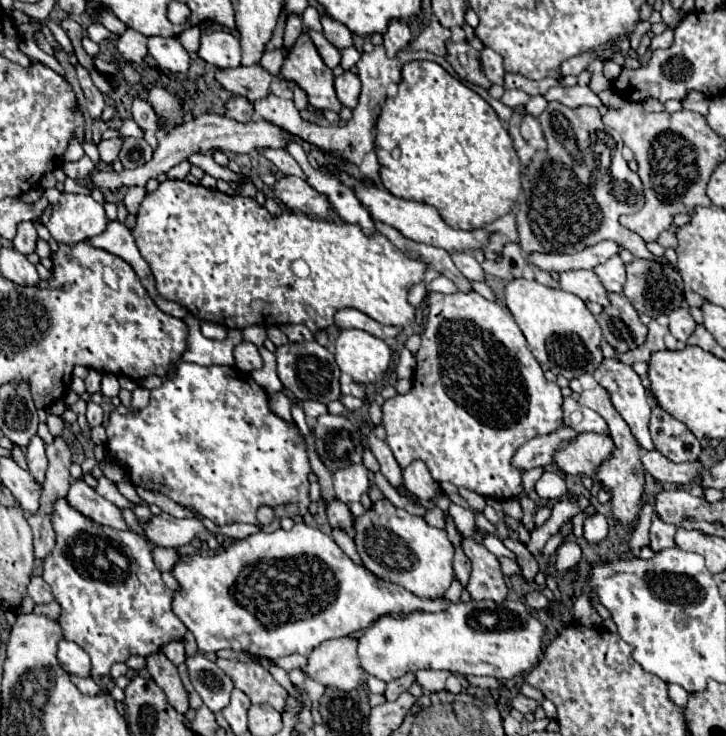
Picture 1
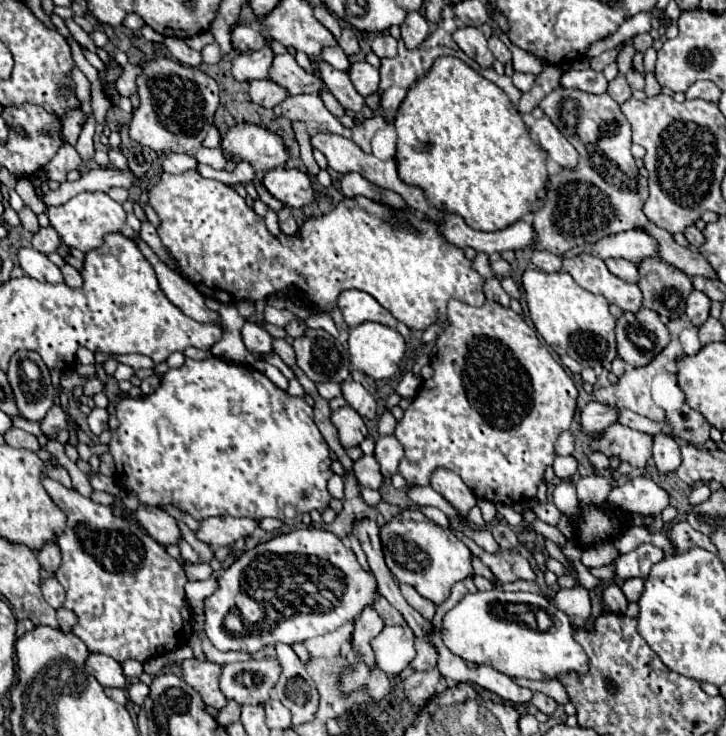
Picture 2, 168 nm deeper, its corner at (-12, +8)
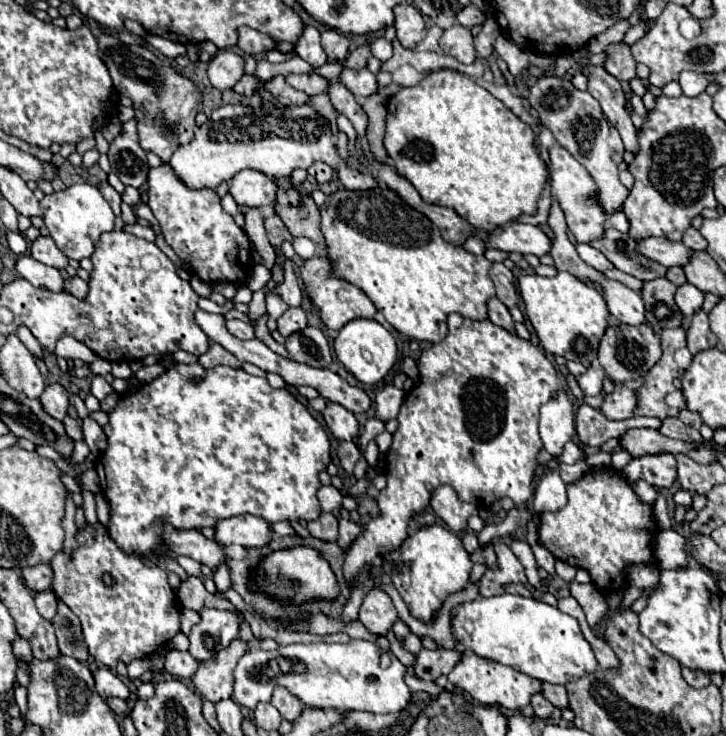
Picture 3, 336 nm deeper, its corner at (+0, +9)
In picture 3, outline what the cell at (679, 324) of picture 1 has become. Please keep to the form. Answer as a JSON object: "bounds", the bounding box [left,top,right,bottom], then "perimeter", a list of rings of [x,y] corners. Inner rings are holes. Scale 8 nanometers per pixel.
{"bounds":[676,282,704,318],"perimeter":[[[686,282],[686,284],[678,286],[676,304],[678,304],[678,308],[682,310],[682,314],[684,314],[686,318],[690,318],[696,310],[700,310],[702,300],[704,300],[704,292],[700,292],[694,284]]]}

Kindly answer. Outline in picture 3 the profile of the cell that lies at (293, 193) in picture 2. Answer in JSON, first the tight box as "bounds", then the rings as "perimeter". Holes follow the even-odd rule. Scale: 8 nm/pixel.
{"bounds":[228,170,276,208],"perimeter":[[[244,170],[238,172],[230,180],[228,194],[236,200],[236,204],[248,206],[248,208],[262,208],[272,206],[276,200],[276,184],[268,176],[256,170]]]}

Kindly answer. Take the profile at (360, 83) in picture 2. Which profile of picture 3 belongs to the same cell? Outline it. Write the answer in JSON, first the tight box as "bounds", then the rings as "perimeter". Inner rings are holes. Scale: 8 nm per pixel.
{"bounds":[340,68,378,96],"perimeter":[[[344,68],[340,74],[340,82],[354,94],[354,96],[372,96],[378,92],[378,82],[376,76],[368,70],[352,70],[352,68]]]}

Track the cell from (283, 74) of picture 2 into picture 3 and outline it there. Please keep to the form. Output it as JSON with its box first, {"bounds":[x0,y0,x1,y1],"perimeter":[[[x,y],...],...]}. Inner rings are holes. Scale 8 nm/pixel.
{"bounds":[286,74,328,96],"perimeter":[[[290,74],[290,76],[286,76],[286,82],[290,86],[294,86],[296,90],[302,90],[310,96],[322,94],[328,90],[328,80],[320,74]]]}

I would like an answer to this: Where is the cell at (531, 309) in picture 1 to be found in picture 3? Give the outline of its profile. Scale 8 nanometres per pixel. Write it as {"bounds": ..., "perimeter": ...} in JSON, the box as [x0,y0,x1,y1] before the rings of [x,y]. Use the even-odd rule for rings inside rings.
{"bounds":[518,272,608,366],"perimeter":[[[558,272],[554,278],[544,278],[538,274],[522,276],[518,280],[520,296],[526,304],[528,320],[532,322],[540,344],[546,352],[554,356],[564,356],[566,360],[578,360],[584,366],[594,364],[598,354],[600,338],[608,328],[608,308],[604,296],[580,282],[568,272]]]}

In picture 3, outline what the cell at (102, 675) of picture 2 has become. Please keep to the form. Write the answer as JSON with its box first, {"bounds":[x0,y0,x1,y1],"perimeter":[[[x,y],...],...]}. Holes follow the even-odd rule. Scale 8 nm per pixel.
{"bounds":[94,668,130,700],"perimeter":[[[96,668],[94,680],[96,680],[96,690],[104,700],[106,698],[122,698],[122,700],[130,698],[130,688],[108,668]]]}

